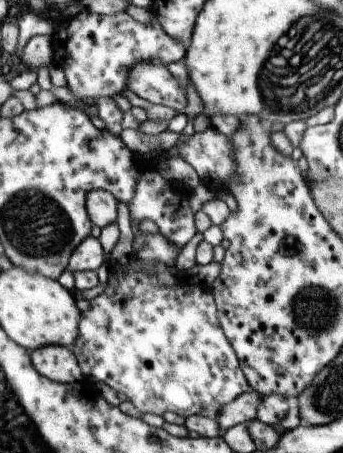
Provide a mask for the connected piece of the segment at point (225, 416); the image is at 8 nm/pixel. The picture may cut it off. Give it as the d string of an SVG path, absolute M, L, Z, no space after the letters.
M251 389L249 392L237 397L233 403L223 405L223 407L221 407L221 413L217 415L216 419L220 423L220 428L225 431L229 429L229 427L239 425L239 423L254 420L257 415L257 407L259 407L261 397L263 397L263 395Z

